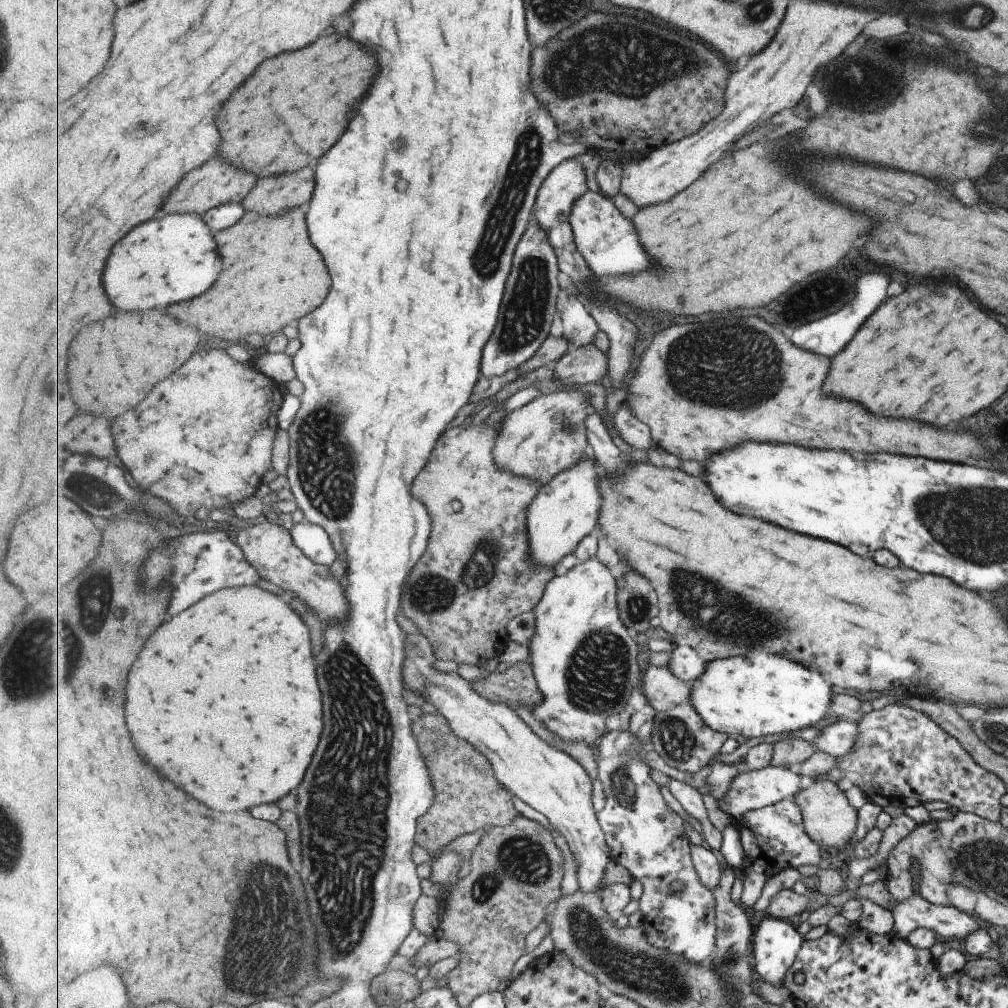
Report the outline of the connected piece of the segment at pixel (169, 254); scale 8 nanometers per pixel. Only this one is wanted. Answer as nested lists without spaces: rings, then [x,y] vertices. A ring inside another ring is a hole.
[[[165,214],[163,218],[153,218],[139,224],[131,234],[127,234],[127,238],[123,238],[123,242],[119,242],[119,246],[115,246],[115,254],[111,254],[107,262],[103,284],[107,286],[107,294],[111,294],[111,302],[115,302],[117,308],[143,312],[205,294],[217,282],[223,270],[223,266],[215,262],[221,264],[223,258],[219,254],[219,244],[213,236],[213,230],[203,218],[199,218],[197,214]]]

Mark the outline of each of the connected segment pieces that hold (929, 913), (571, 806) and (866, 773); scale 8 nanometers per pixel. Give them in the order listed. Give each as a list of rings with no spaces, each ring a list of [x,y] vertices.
[[[918,897],[901,903],[895,900],[889,912],[894,923],[892,933],[903,941],[908,933],[922,927],[930,929],[940,941],[958,946],[979,928],[971,915],[954,907],[931,906]]]
[[[421,634],[411,636],[413,654],[409,654],[409,658],[406,658],[407,666],[405,666],[404,672],[406,688],[422,692],[426,697],[426,702],[434,704],[439,712],[447,718],[454,734],[471,743],[477,751],[486,756],[494,767],[496,778],[523,803],[542,813],[548,819],[550,825],[565,838],[578,867],[578,891],[601,895],[605,890],[607,868],[613,862],[612,851],[607,844],[606,832],[599,824],[598,812],[595,812],[595,808],[593,808],[593,800],[591,800],[592,780],[589,778],[589,774],[585,772],[585,768],[577,760],[573,760],[569,754],[565,754],[558,748],[543,742],[517,716],[513,707],[502,703],[491,703],[486,700],[482,695],[479,695],[479,692],[475,691],[471,682],[461,678],[456,671],[449,673],[437,671],[434,668],[436,656],[433,648],[431,642],[425,636],[421,636]]]
[[[891,704],[864,716],[854,748],[839,757],[838,762],[841,779],[851,781],[863,791],[867,802],[881,809],[887,805],[905,808],[939,801],[947,802],[957,811],[972,813],[993,823],[1000,819],[1000,799],[1006,793],[1001,780],[976,764],[955,738],[944,732],[933,720],[910,707]]]

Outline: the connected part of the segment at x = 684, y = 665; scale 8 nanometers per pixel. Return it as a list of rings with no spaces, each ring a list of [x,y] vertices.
[[[681,645],[671,652],[670,662],[667,667],[670,667],[674,675],[680,680],[693,684],[704,676],[709,664],[710,663],[706,659],[703,659],[692,647]]]

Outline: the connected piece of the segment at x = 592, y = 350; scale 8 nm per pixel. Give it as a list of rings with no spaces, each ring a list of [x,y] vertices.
[[[590,343],[580,348],[573,347],[553,367],[553,378],[559,382],[583,386],[600,383],[607,376],[610,365],[608,354]]]

